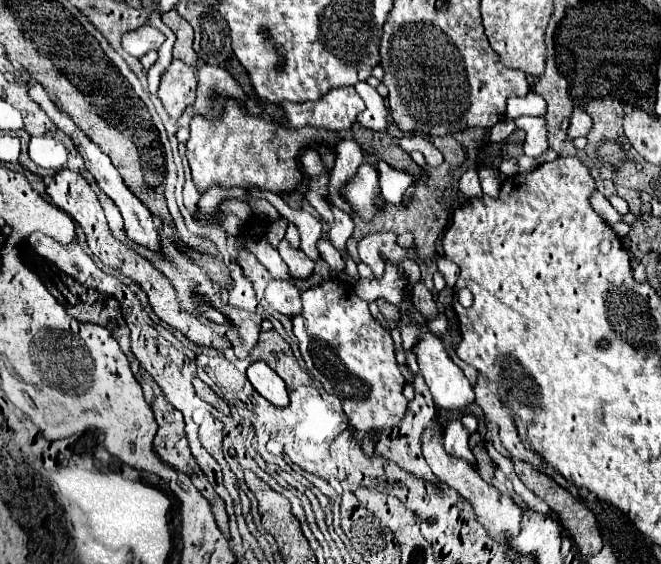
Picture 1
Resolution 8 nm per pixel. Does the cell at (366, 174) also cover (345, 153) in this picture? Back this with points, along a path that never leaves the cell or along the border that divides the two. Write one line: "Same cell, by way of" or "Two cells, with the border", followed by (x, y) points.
Two cells, with the border (351, 214), (350, 207), (344, 202), (344, 197), (340, 192), (347, 182), (355, 176), (357, 169), (366, 160)

